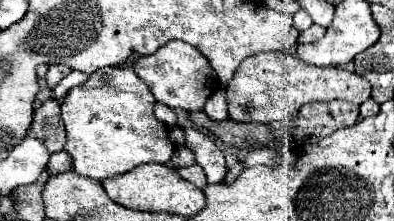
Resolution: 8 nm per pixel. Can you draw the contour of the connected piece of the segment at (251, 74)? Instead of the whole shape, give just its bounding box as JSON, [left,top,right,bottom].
[226,50,370,124]

